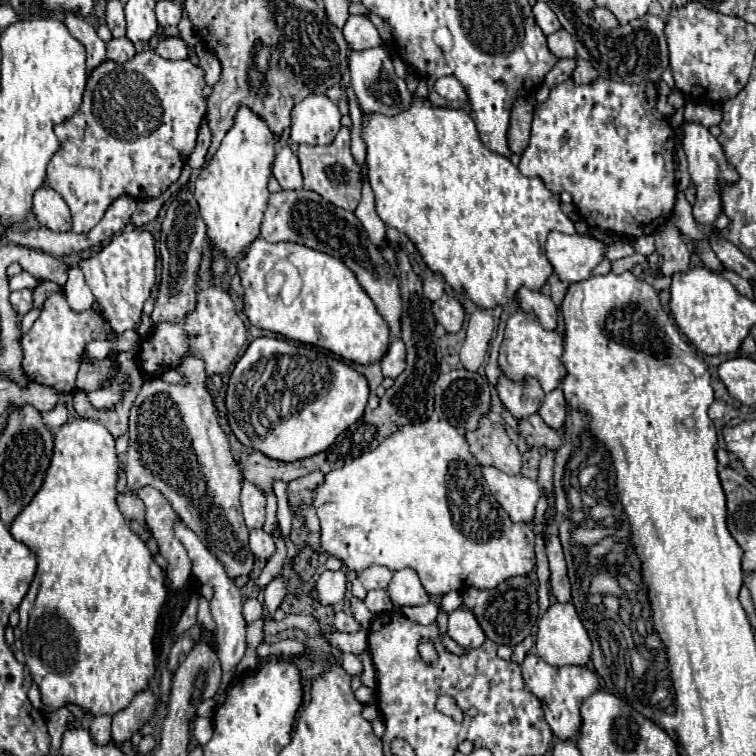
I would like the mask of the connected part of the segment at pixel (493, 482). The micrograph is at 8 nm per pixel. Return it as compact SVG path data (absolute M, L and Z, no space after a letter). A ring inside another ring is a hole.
M483 468L483 476L489 484L491 494L513 522L533 522L535 506L541 496L535 480L525 476L509 476L497 468Z

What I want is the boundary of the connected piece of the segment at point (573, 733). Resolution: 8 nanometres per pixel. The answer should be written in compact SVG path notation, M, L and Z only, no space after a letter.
M529 652L521 664L523 670L523 680L529 692L537 696L545 708L545 720L553 734L559 740L575 740L579 736L579 726L581 726L581 716L579 716L579 706L581 702L591 696L599 688L599 678L585 666L549 666L545 660L541 660L537 654Z

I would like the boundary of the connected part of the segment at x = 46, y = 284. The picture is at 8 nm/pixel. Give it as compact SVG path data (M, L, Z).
M49 280L39 282L39 284L31 290L31 292L33 292L33 308L41 308L43 302L45 302L45 298L47 298L51 292L57 292L57 290L61 290L61 286L55 284L55 282L49 282Z

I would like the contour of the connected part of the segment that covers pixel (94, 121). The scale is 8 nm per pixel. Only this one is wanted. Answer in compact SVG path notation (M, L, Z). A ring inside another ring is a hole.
M155 50L139 52L125 64L105 60L89 74L81 108L73 118L55 126L61 148L51 158L45 178L45 186L57 190L69 204L73 232L93 230L117 196L131 196L135 200L157 198L179 180L181 170L197 144L199 126L207 114L203 88L205 80L199 66L189 60L165 60L157 56Z

